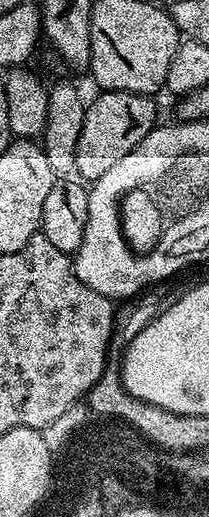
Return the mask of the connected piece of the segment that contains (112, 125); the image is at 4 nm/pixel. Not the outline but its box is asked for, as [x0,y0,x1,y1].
[75,92,158,181]

